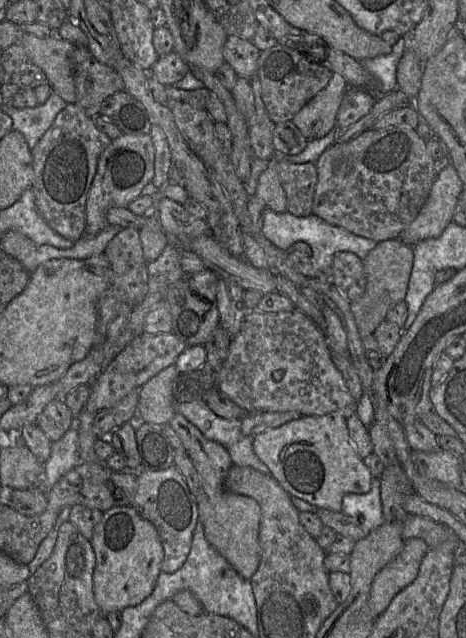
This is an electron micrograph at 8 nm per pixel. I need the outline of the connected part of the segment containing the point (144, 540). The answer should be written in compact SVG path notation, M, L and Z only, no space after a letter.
M131 505L105 511L95 525L91 545L95 553L94 596L102 615L135 606L153 591L164 558L164 550L154 525Z

